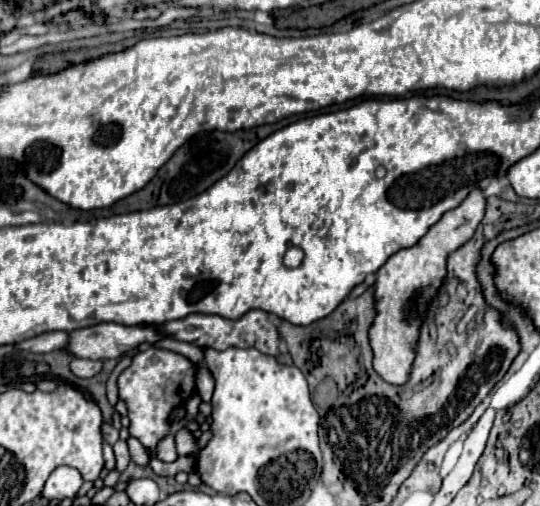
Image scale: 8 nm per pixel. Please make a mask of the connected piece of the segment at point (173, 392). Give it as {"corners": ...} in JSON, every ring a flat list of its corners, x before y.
{"corners":[[150,346,148,350,138,352,132,358,132,364,118,376,118,398,122,398,128,406,130,436,138,438,152,458,156,458,158,442,162,442,170,434,172,412,198,392,196,374,198,364,190,362,186,356]]}

